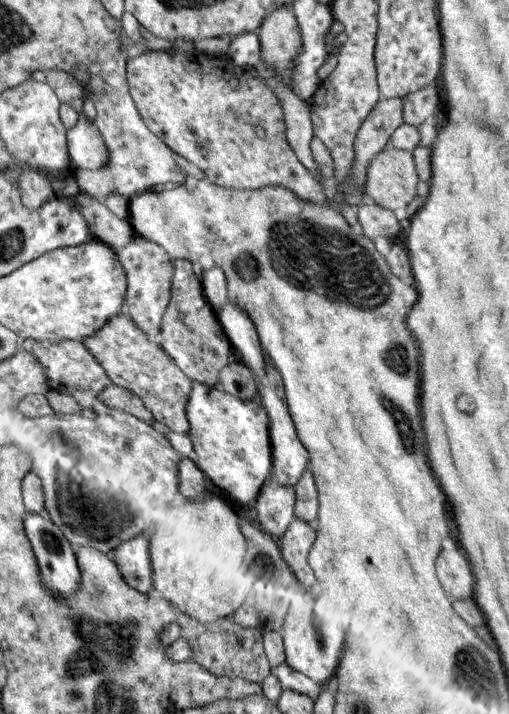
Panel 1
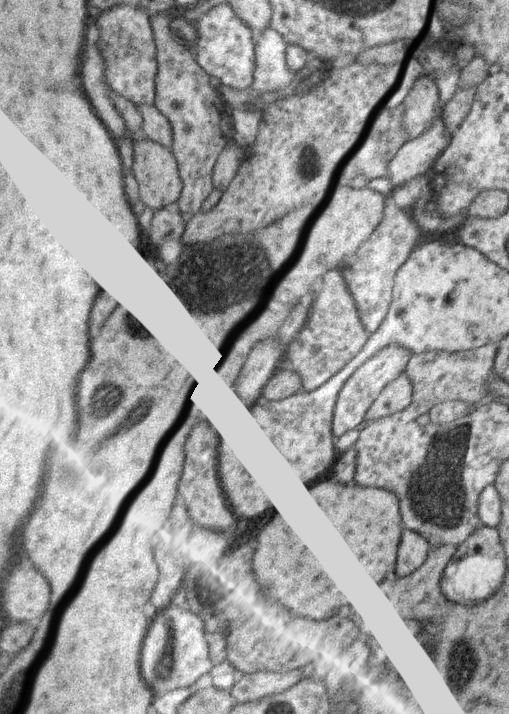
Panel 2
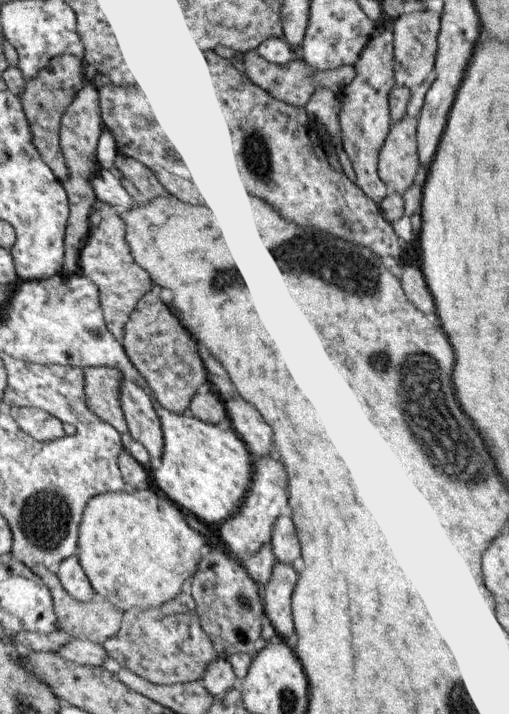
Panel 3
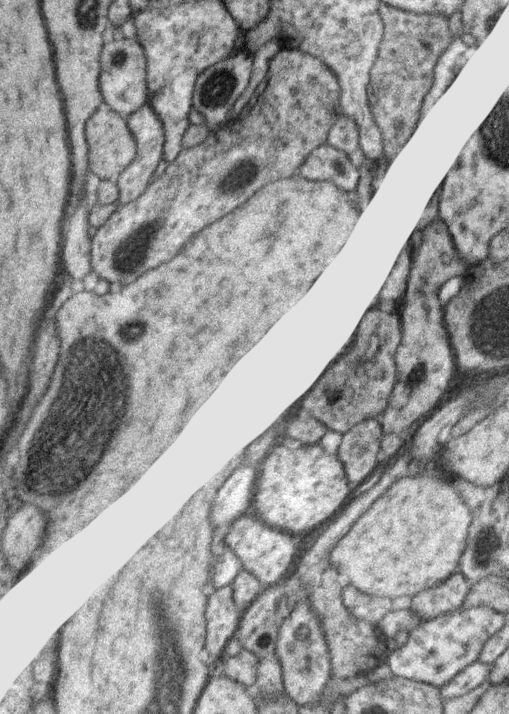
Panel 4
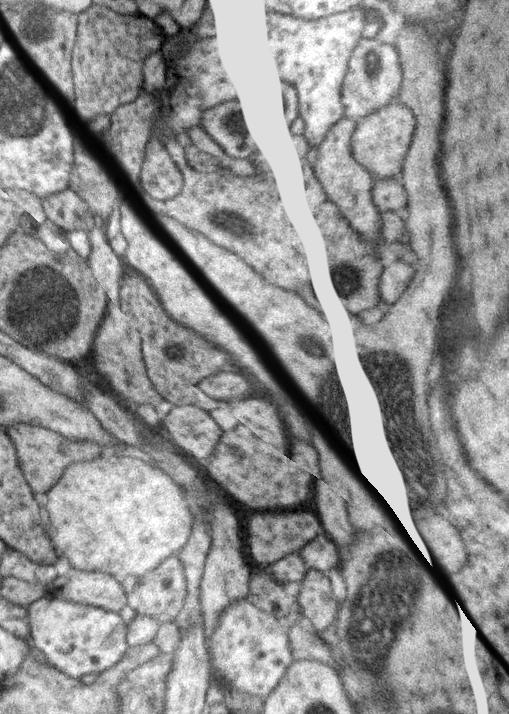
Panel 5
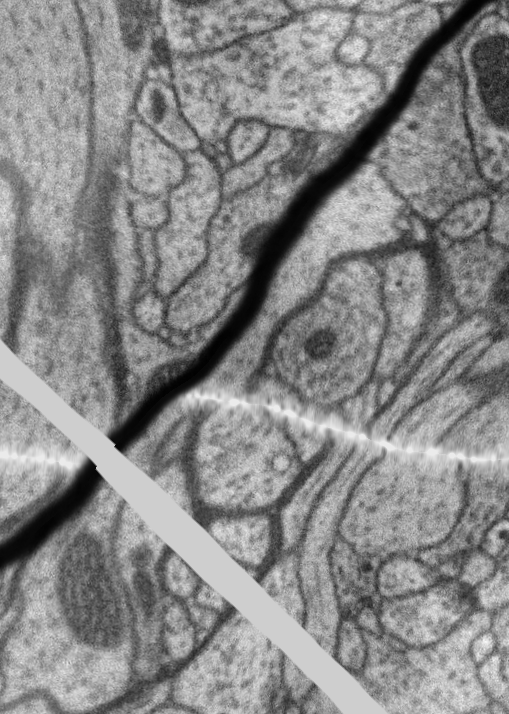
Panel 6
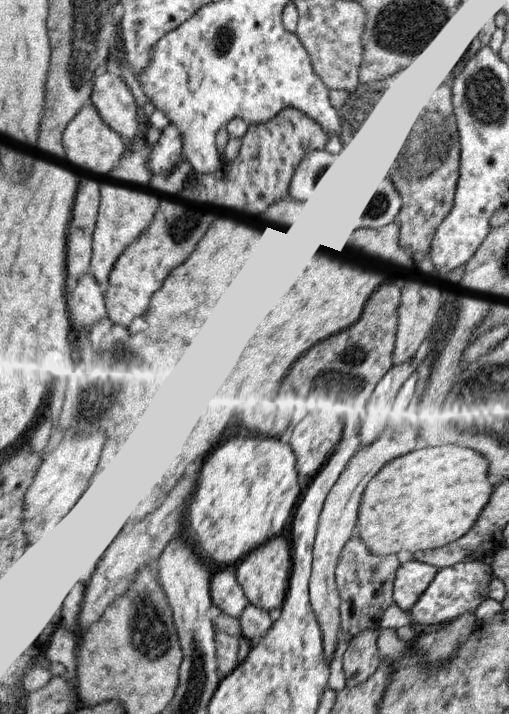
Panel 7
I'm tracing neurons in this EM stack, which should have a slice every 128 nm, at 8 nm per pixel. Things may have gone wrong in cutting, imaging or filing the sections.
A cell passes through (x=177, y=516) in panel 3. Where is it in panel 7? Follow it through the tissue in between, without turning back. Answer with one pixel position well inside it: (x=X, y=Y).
(x=428, y=501)

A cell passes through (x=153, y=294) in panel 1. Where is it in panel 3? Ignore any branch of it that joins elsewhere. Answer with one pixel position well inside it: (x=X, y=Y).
(x=104, y=259)

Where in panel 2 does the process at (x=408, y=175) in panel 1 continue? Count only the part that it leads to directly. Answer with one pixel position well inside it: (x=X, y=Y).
(x=158, y=177)

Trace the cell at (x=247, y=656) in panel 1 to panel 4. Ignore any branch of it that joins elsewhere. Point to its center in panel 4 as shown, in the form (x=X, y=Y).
(x=356, y=645)

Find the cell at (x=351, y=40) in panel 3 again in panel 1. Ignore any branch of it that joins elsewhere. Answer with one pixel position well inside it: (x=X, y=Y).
(x=314, y=19)

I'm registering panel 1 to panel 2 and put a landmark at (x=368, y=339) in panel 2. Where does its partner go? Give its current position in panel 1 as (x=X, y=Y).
(x=143, y=334)

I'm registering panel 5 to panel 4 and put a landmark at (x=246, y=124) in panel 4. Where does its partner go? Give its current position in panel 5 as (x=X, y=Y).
(x=190, y=161)

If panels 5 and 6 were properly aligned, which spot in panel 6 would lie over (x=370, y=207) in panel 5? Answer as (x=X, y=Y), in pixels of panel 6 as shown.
(x=174, y=227)

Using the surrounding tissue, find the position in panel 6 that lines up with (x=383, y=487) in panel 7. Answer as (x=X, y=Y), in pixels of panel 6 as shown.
(x=374, y=486)

